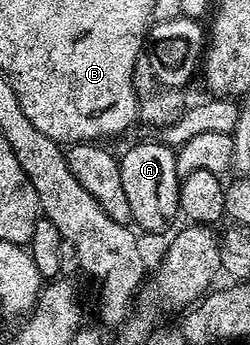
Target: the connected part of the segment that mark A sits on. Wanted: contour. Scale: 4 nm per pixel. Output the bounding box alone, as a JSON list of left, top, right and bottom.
[118,142,181,232]

